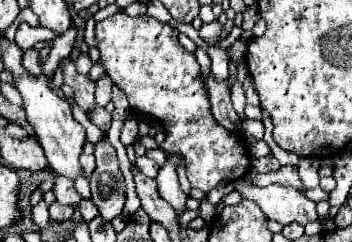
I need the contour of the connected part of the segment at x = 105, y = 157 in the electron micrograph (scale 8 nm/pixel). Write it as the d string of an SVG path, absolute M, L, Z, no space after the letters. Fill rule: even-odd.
M104 136L100 142L94 144L96 156L96 170L90 176L92 188L92 202L100 210L100 216L110 222L120 216L126 200L126 184L116 160L116 150Z

